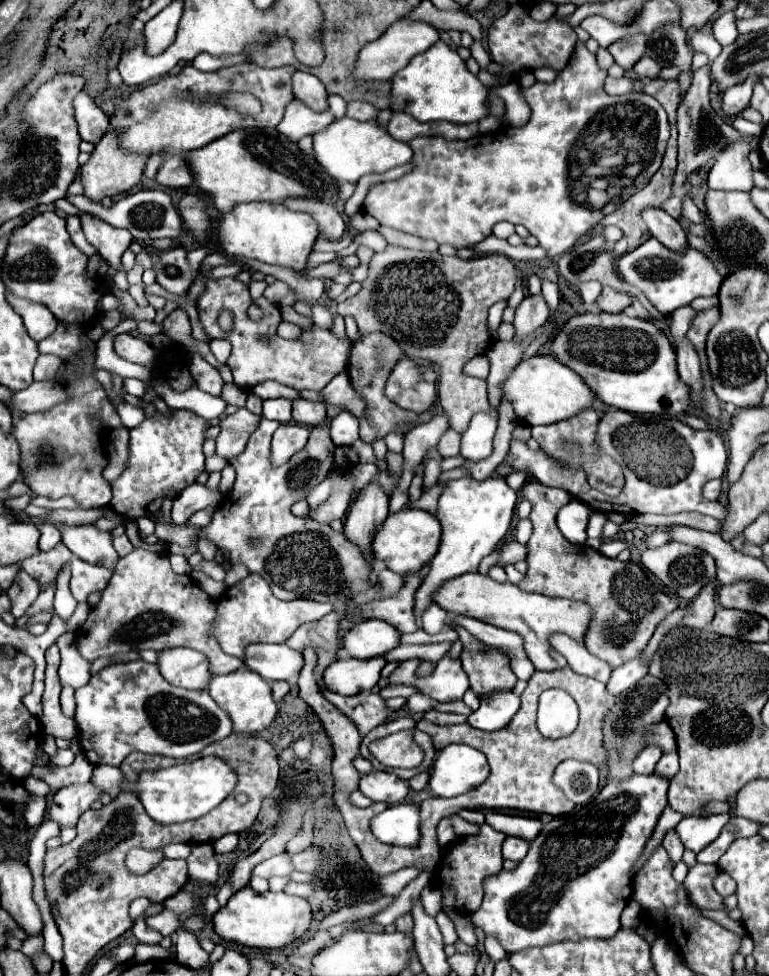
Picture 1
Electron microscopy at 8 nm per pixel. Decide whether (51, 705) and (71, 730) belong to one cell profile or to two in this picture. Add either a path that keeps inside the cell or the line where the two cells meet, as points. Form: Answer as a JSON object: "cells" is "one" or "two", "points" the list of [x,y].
{"cells":"one","points":[[54,722]]}

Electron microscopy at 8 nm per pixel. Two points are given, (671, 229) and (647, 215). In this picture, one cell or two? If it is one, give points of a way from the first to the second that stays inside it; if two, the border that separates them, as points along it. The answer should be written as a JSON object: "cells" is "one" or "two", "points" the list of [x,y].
{"cells":"one","points":[[665,229]]}

